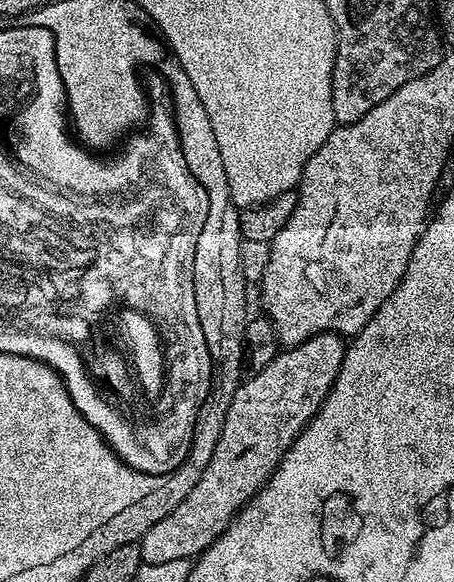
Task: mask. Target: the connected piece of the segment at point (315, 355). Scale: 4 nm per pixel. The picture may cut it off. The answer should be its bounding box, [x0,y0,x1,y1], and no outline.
[142,333,347,565]

